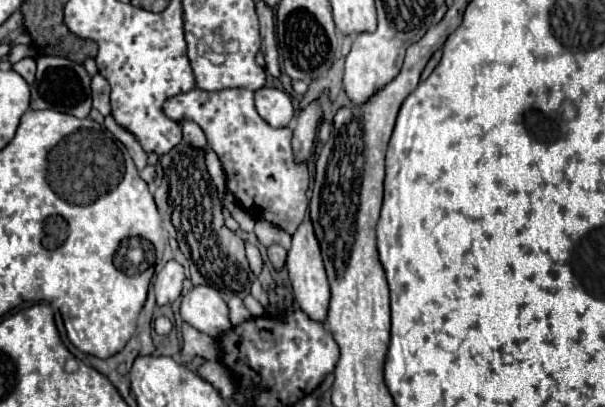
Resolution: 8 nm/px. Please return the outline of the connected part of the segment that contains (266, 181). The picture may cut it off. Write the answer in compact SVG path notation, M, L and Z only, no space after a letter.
M195 88L187 94L173 96L165 102L165 112L173 120L193 120L197 122L213 152L219 156L225 176L227 176L227 188L237 196L237 202L243 210L247 210L255 220L267 220L287 234L293 234L301 220L307 214L307 188L309 188L309 172L307 166L301 162L301 166L293 158L291 150L291 130L289 128L273 128L269 126L255 110L253 104L253 92L247 88L225 88L219 92L207 92L201 88Z

